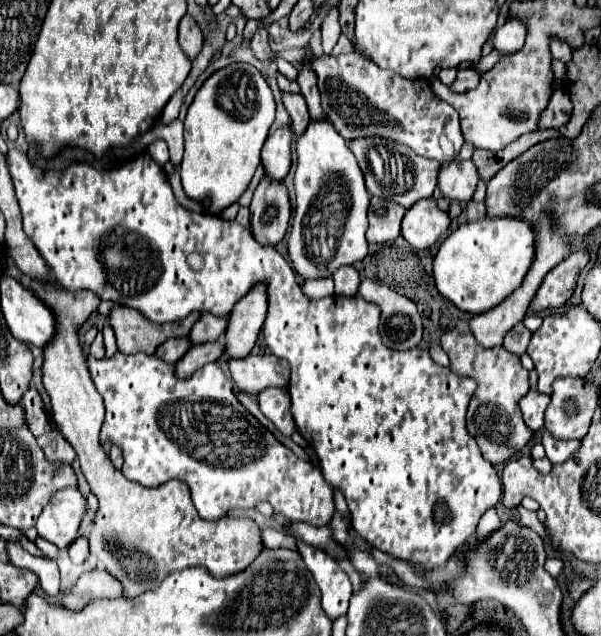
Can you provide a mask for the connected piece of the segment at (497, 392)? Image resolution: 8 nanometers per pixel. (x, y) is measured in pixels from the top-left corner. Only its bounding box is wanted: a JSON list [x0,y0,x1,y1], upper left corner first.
[441,321,533,463]

